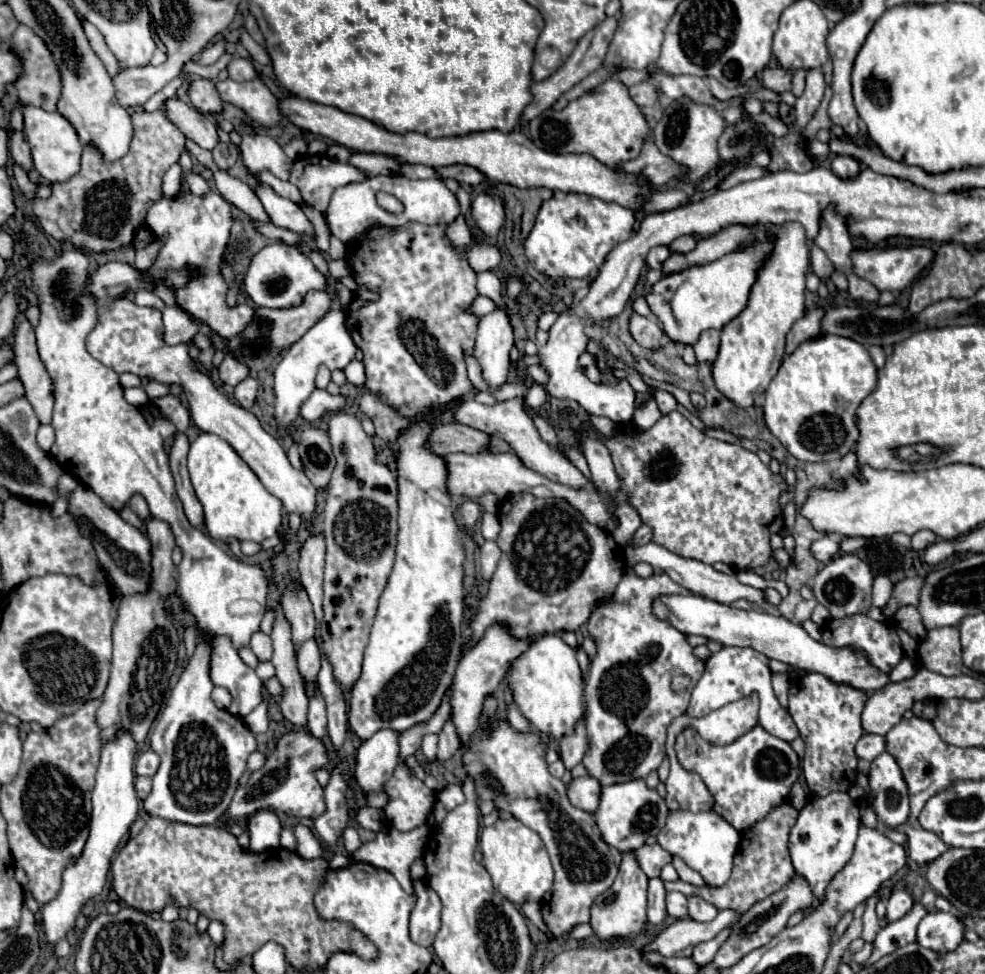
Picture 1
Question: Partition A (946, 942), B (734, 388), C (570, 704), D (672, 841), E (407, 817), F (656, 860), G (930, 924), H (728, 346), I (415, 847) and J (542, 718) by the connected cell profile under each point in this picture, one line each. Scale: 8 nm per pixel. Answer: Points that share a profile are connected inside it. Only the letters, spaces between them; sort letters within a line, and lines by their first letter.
A G
B H
C J
D
E
F
I

